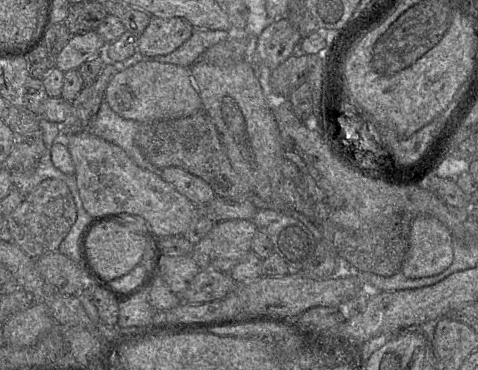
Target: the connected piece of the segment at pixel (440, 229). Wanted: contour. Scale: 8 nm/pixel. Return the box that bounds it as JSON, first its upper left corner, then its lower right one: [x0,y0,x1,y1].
[401,215,453,279]

